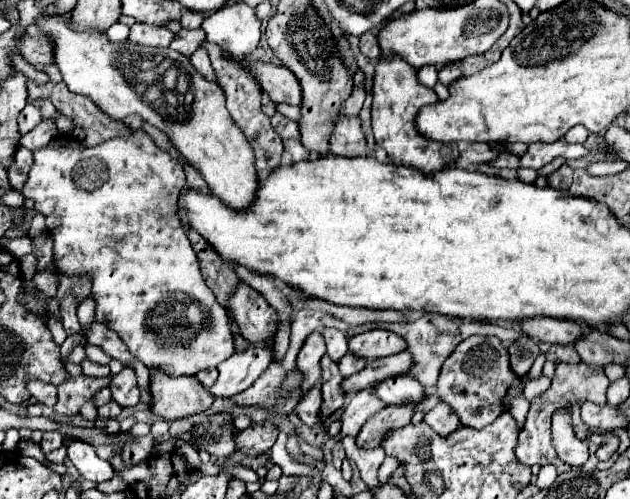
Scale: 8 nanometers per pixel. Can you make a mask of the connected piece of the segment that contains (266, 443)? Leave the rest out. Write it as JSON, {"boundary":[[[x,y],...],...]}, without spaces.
{"boundary":[[[270,421],[266,423],[254,423],[248,429],[236,433],[236,449],[246,455],[262,455],[272,449],[278,437],[278,427]]]}

